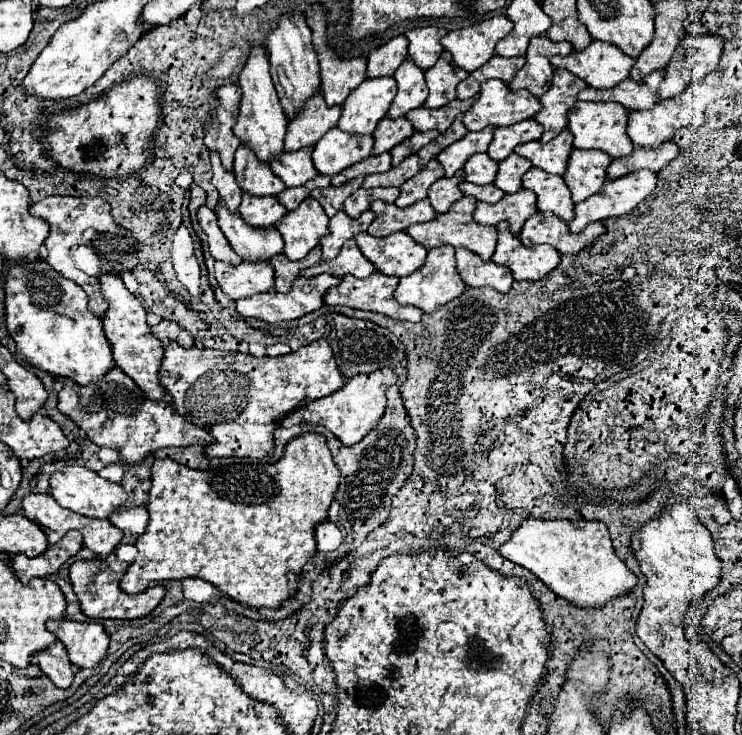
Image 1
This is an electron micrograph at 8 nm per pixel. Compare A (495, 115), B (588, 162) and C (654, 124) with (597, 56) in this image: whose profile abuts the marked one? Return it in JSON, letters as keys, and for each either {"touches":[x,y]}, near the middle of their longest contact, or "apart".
{"A":"apart","B":"apart","C":"apart"}

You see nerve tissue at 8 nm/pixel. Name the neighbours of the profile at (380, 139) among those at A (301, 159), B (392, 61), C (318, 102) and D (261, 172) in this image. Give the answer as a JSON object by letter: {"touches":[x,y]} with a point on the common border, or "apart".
{"A":"apart","B":"apart","C":"apart","D":"apart"}

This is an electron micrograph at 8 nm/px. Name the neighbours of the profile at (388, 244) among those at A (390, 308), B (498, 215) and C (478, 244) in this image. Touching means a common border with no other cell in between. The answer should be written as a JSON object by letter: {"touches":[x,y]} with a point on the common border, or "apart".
{"A":{"touches":[386,274]},"B":"apart","C":{"touches":[415,241]}}

